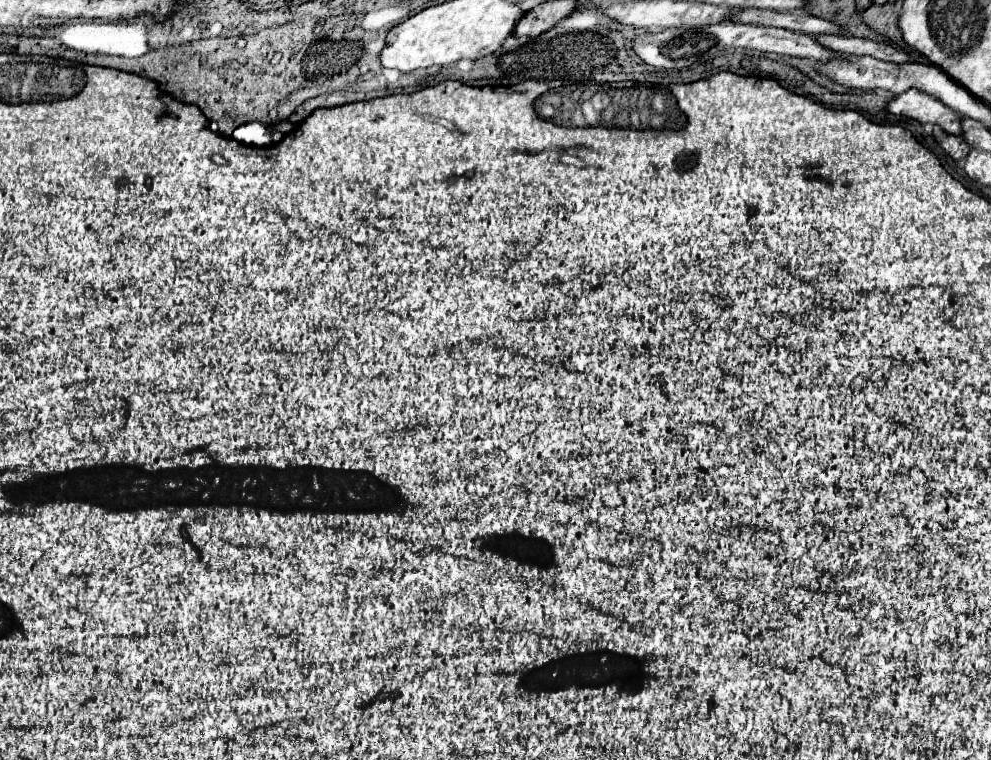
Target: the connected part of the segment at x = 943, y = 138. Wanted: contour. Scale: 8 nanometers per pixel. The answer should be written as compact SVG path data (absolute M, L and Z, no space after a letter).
M939 126L933 128L933 136L935 140L941 144L941 148L953 158L953 160L961 160L971 152L971 146L967 144L967 140L963 136L955 136L955 134L947 134L945 130L941 130Z

